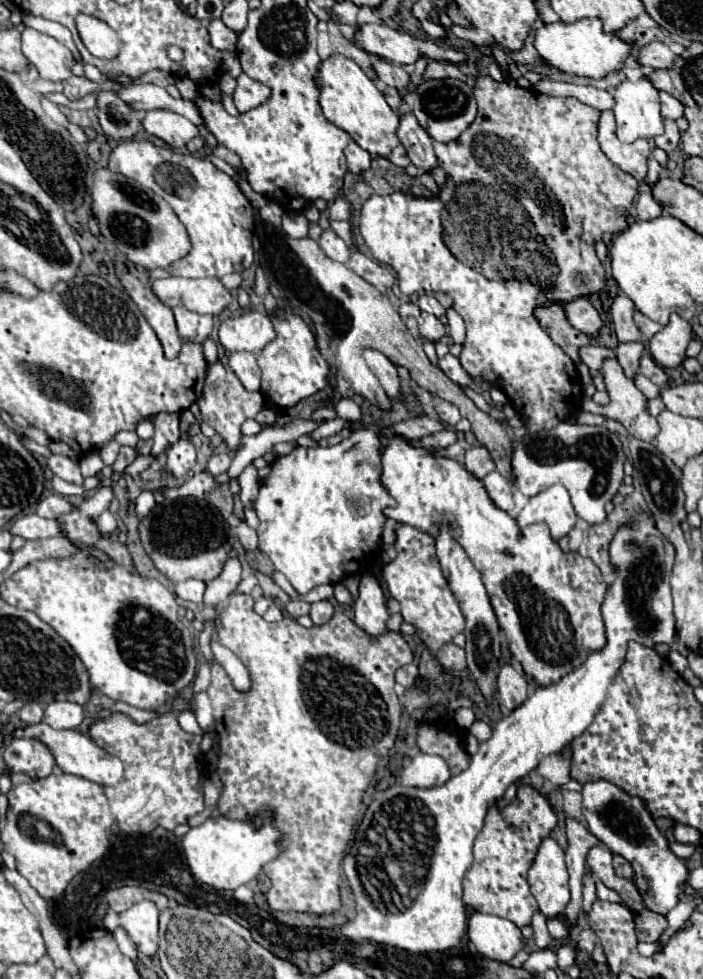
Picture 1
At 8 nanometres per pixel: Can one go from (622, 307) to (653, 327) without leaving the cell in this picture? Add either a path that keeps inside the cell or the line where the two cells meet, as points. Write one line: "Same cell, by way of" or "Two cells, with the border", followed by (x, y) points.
Two cells, with the border (637, 310), (634, 313), (634, 321), (635, 324), (638, 326), (640, 333), (642, 334), (641, 340)

